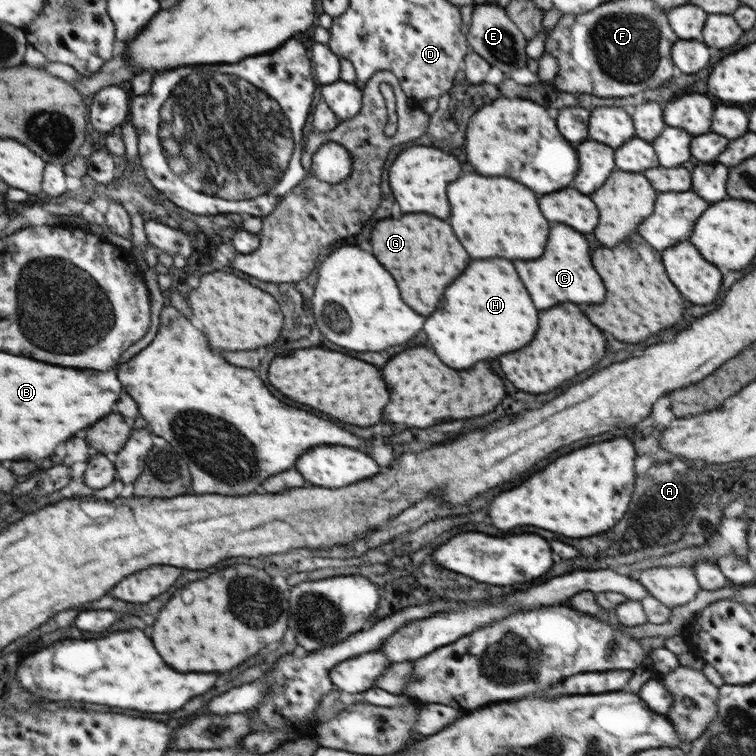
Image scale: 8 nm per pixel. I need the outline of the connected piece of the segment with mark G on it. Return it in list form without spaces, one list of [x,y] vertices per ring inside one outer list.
[[[404,214],[402,220],[380,220],[372,230],[370,242],[374,248],[372,254],[396,278],[402,300],[422,316],[434,312],[446,286],[452,284],[470,262],[470,256],[460,246],[450,224],[430,214]]]

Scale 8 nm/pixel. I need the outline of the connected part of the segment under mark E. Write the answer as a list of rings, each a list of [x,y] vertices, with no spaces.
[[[475,5],[472,13],[472,23],[467,35],[467,42],[491,66],[500,68],[506,75],[518,68],[526,68],[529,56],[526,52],[527,38],[518,30],[505,8],[499,5]]]

